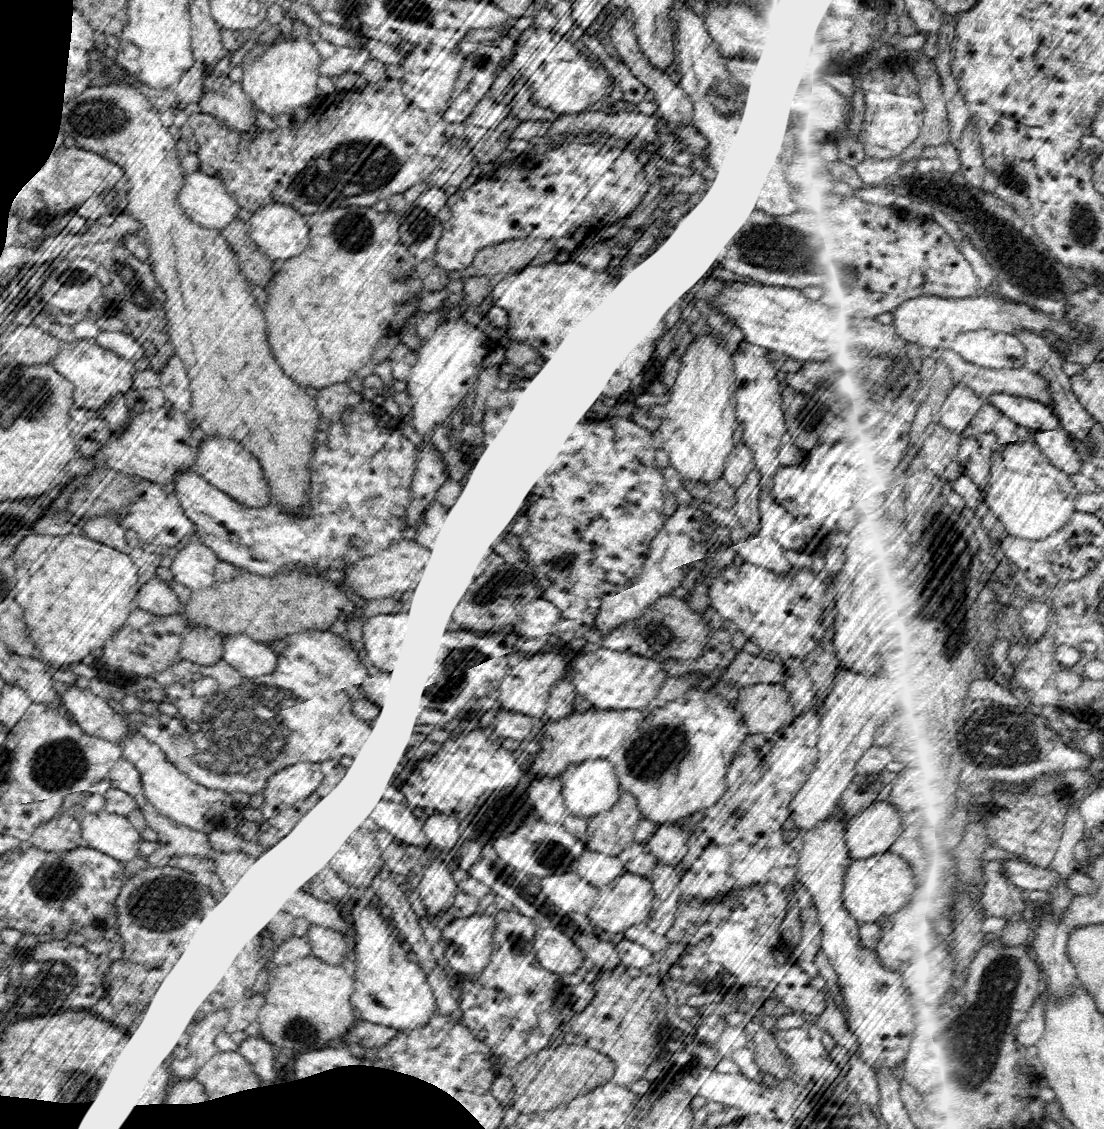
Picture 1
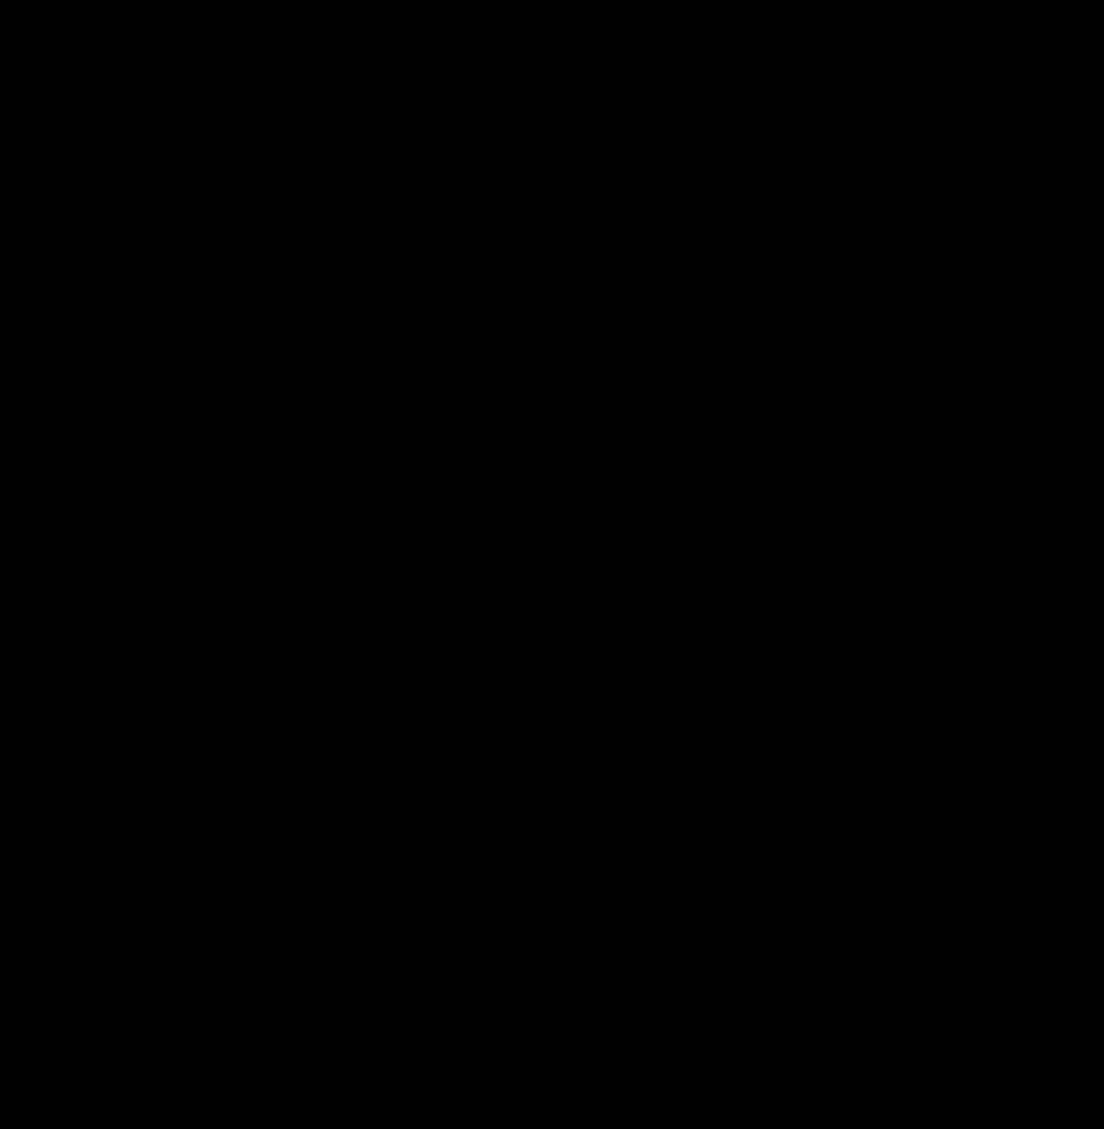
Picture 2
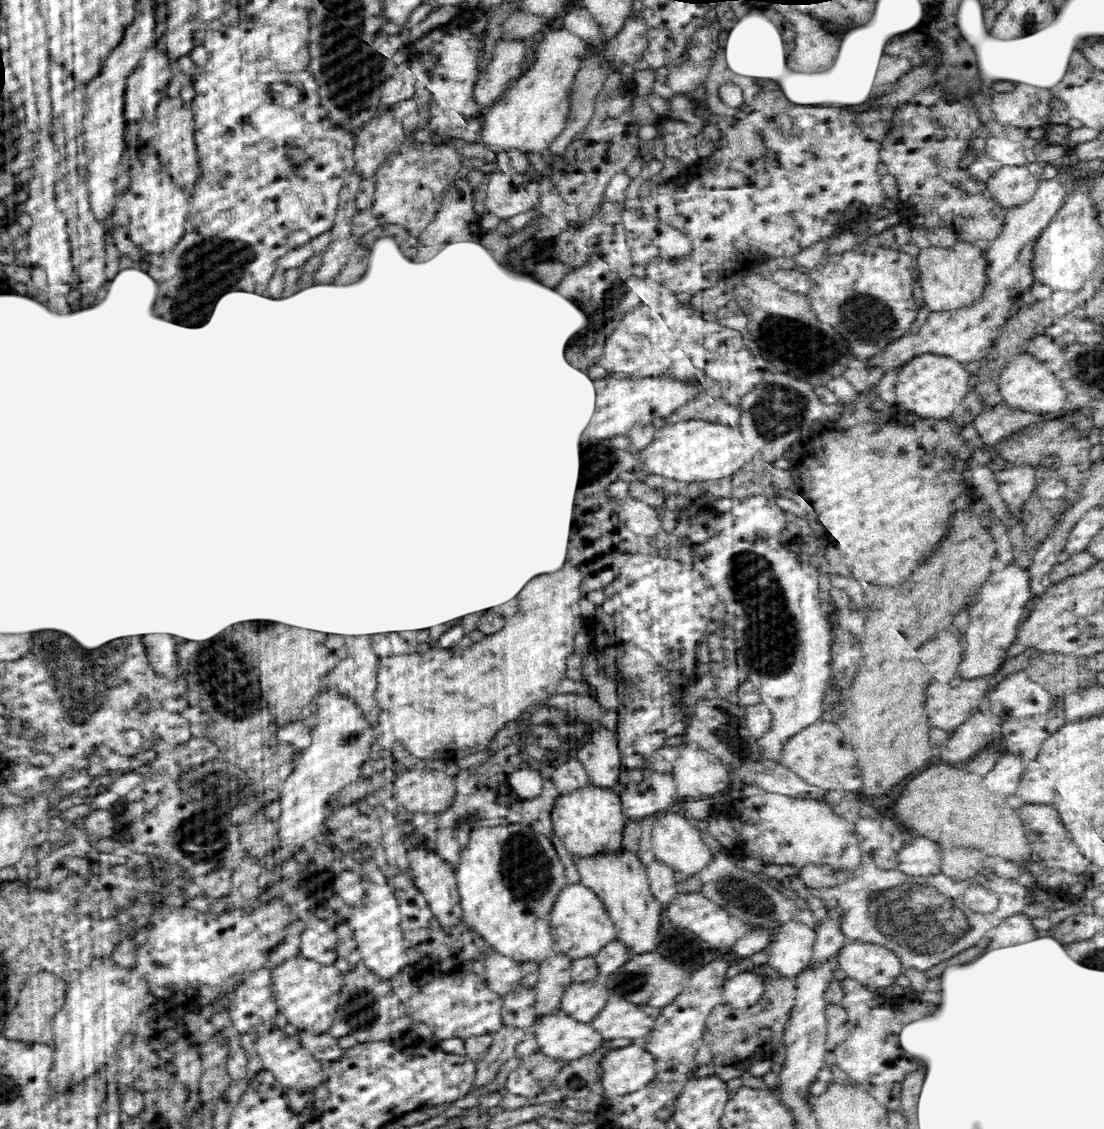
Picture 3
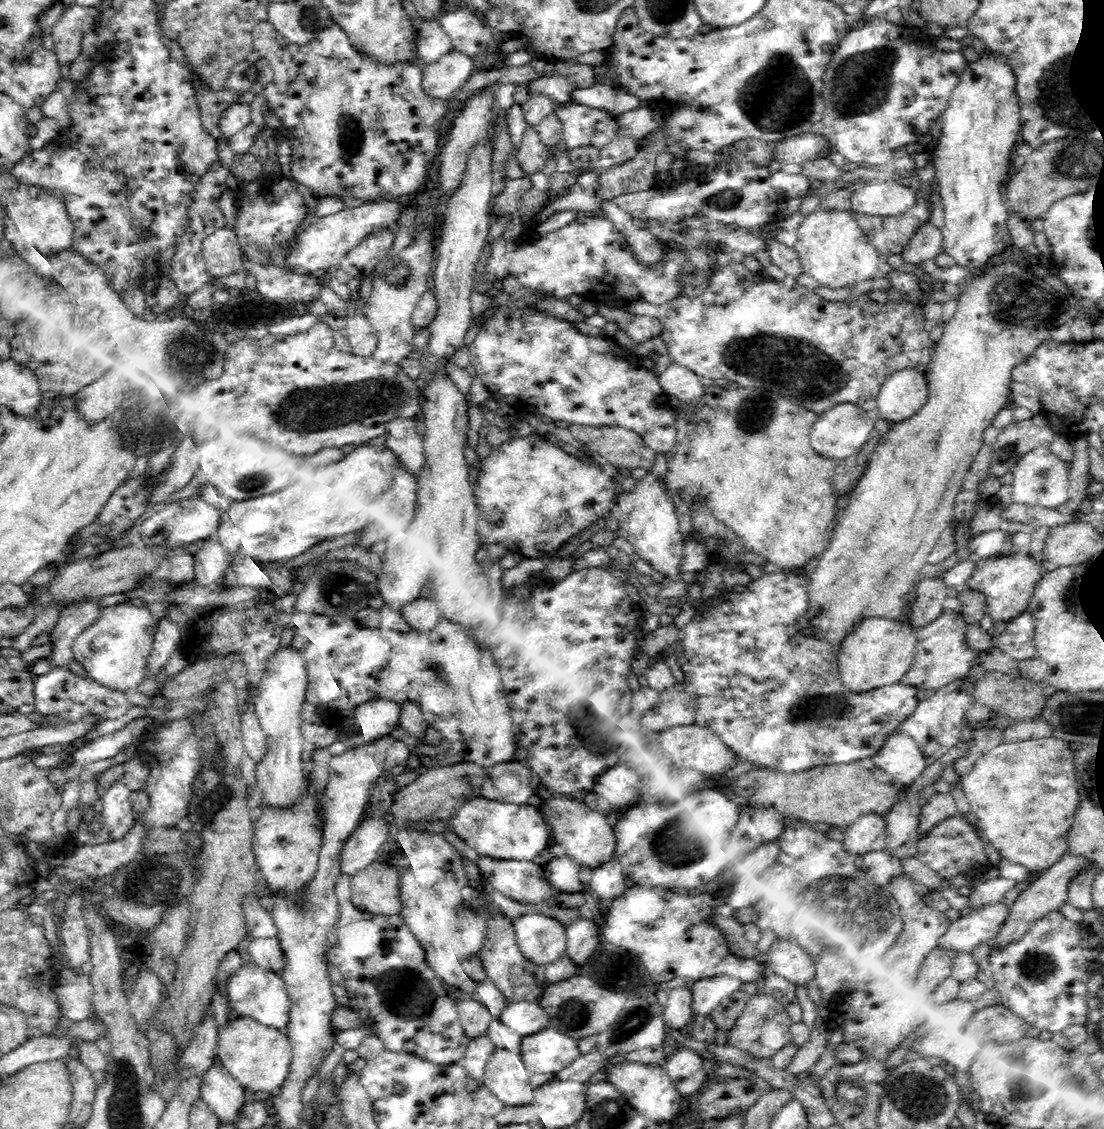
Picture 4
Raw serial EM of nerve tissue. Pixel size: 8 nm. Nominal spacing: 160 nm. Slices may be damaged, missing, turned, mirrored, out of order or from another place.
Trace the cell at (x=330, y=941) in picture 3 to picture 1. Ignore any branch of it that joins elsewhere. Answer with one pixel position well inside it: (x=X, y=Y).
(x=871, y=832)

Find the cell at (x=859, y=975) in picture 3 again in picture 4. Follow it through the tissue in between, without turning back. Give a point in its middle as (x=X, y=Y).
(x=787, y=961)

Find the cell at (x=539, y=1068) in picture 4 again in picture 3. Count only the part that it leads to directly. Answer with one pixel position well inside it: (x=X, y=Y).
(x=618, y=1019)

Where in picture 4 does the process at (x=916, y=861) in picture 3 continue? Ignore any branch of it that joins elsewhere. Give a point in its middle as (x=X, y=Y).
(x=868, y=834)

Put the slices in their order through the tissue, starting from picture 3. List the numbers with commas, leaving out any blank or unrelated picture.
3, 1, 4

